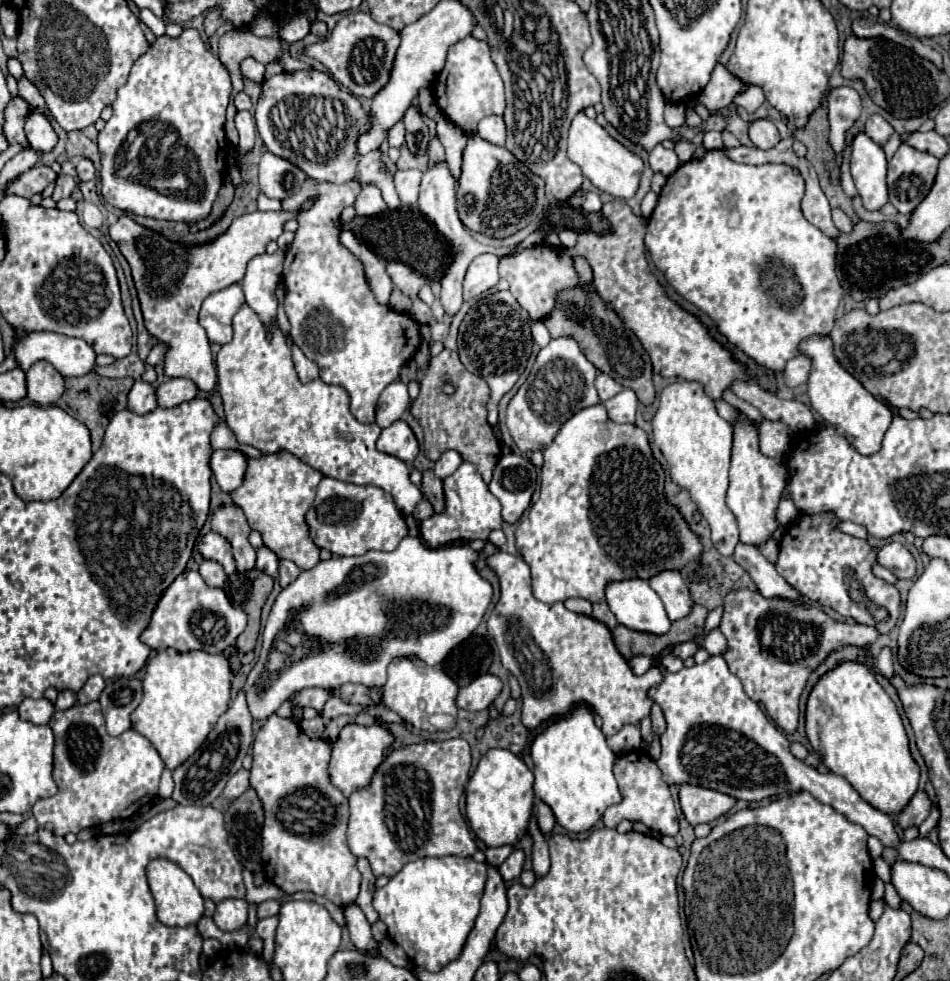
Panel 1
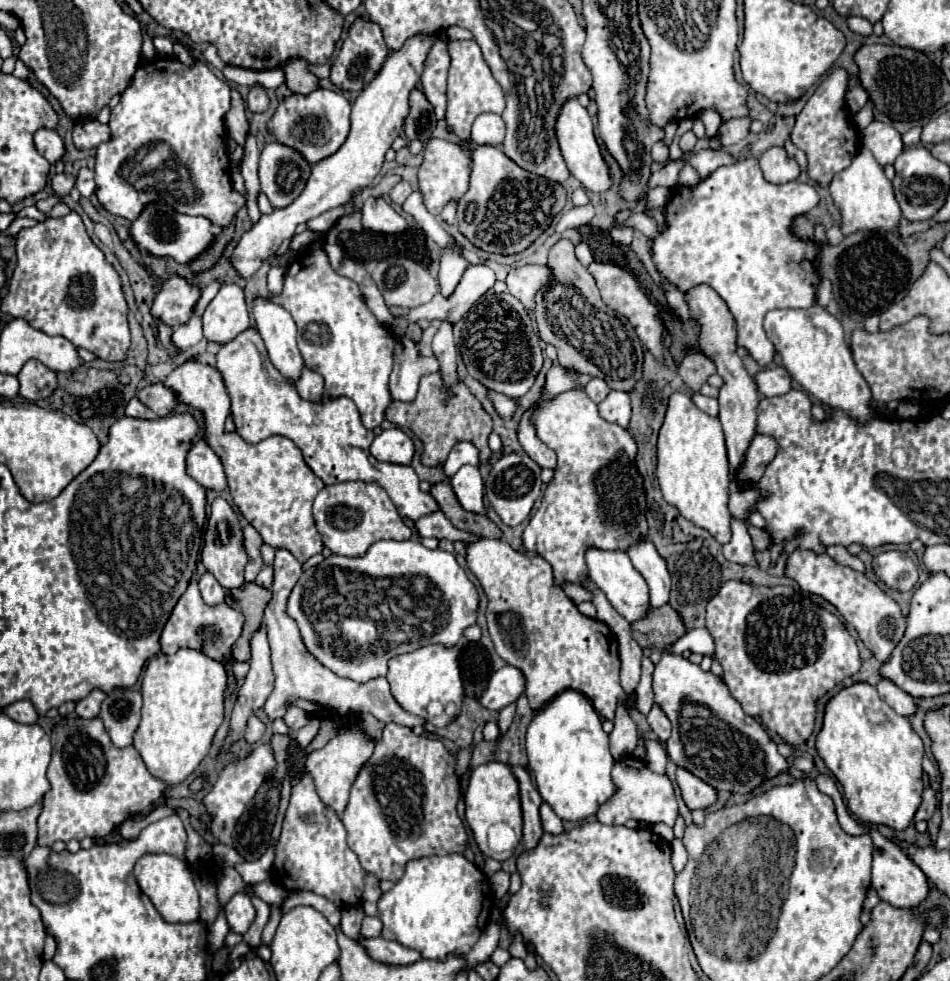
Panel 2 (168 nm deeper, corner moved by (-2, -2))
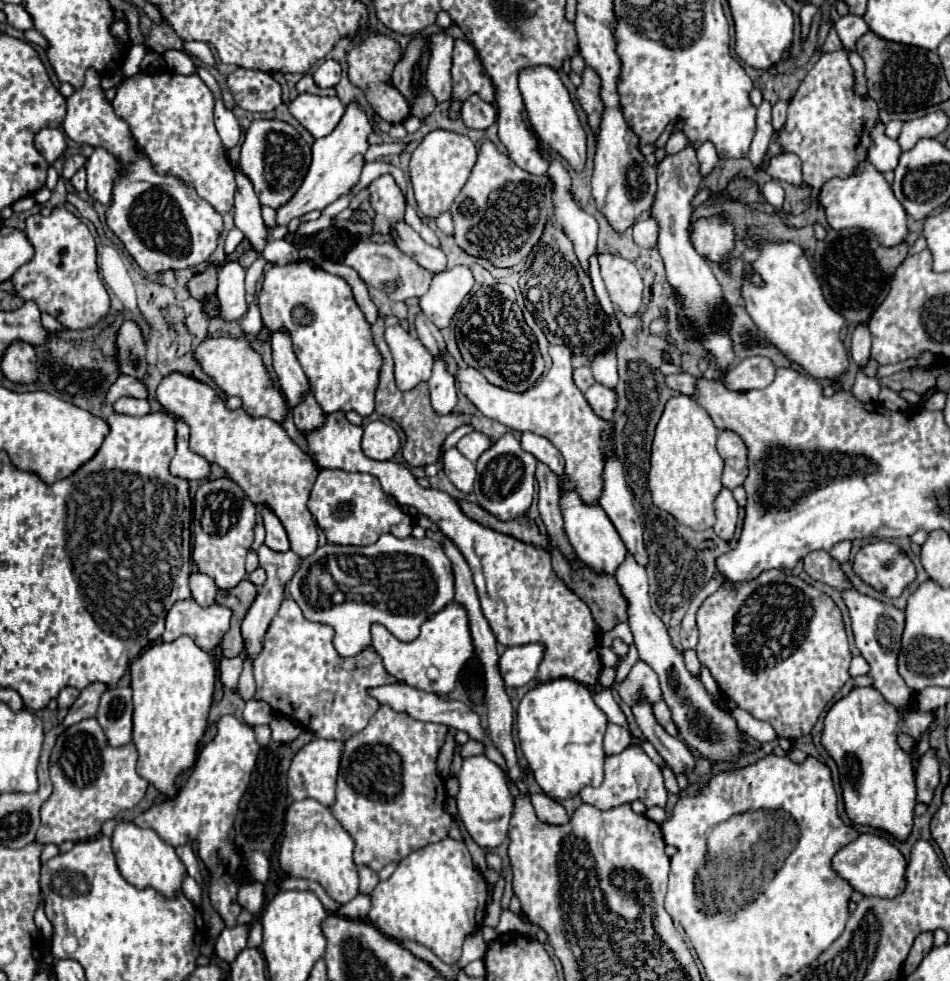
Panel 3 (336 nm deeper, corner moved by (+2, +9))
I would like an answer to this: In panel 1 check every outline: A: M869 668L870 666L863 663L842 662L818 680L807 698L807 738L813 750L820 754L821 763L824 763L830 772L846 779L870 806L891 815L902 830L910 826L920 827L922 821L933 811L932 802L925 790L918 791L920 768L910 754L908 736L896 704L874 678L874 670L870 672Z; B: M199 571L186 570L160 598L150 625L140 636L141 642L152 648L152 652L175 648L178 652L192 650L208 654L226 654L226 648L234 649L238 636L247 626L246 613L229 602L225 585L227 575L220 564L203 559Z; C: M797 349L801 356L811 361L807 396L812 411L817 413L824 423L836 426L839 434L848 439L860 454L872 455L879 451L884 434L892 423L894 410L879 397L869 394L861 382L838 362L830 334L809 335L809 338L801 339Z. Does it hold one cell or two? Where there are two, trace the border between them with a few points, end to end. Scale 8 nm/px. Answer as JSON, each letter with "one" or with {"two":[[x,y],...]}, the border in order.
{"A":{"two":[[917,790],[906,805],[892,816]]},"B":{"two":[[199,571],[199,575],[209,586],[212,588],[223,588]]},"C":"one"}

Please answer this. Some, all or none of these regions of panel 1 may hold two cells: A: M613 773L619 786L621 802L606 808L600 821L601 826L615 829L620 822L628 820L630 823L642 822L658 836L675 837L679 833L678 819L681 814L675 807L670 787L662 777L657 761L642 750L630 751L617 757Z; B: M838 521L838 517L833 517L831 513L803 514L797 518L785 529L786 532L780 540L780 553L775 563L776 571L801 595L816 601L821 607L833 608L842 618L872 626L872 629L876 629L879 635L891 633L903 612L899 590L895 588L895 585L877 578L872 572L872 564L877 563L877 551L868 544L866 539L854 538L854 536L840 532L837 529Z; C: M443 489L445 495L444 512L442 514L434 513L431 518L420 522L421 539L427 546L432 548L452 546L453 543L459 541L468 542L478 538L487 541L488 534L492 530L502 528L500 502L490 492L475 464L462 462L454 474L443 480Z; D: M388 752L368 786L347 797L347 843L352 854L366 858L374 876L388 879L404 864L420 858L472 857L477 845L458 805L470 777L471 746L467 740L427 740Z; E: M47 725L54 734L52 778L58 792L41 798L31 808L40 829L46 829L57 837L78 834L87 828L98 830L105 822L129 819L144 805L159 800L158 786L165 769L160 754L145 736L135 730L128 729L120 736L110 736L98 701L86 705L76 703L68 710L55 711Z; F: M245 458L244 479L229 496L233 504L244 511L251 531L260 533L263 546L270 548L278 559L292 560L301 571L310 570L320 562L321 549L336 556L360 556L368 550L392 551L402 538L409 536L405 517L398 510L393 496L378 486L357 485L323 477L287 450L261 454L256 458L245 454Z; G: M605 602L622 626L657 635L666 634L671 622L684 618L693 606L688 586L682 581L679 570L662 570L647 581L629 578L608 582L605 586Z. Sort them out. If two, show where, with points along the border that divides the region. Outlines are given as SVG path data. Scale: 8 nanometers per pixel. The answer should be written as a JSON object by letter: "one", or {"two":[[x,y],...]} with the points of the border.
{"A":"one","B":"one","C":"one","D":"one","E":"one","F":{"two":[[322,476],[316,486],[311,507],[305,515],[309,535],[321,548]]},"G":{"two":[[647,580],[649,587],[662,602],[664,611],[671,621]]}}

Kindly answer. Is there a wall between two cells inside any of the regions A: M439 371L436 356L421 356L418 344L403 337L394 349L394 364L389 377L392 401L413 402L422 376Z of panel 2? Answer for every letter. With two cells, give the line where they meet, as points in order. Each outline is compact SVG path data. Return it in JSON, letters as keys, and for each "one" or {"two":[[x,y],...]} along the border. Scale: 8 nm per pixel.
{"A":"one"}

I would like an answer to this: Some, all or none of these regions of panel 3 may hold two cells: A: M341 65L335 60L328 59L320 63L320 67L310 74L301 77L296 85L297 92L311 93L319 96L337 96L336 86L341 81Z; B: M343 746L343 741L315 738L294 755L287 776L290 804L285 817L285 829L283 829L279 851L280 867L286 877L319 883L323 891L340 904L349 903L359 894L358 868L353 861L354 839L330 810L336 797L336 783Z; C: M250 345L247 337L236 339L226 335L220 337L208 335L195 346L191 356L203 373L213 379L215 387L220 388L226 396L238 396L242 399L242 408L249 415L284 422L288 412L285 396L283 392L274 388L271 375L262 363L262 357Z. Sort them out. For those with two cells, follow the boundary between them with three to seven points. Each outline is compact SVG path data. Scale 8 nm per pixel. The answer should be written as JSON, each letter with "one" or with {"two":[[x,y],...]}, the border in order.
{"A":{"two":[[311,75],[311,79],[318,86],[334,88]]},"B":{"two":[[290,801],[311,797],[329,807]]},"C":"one"}

